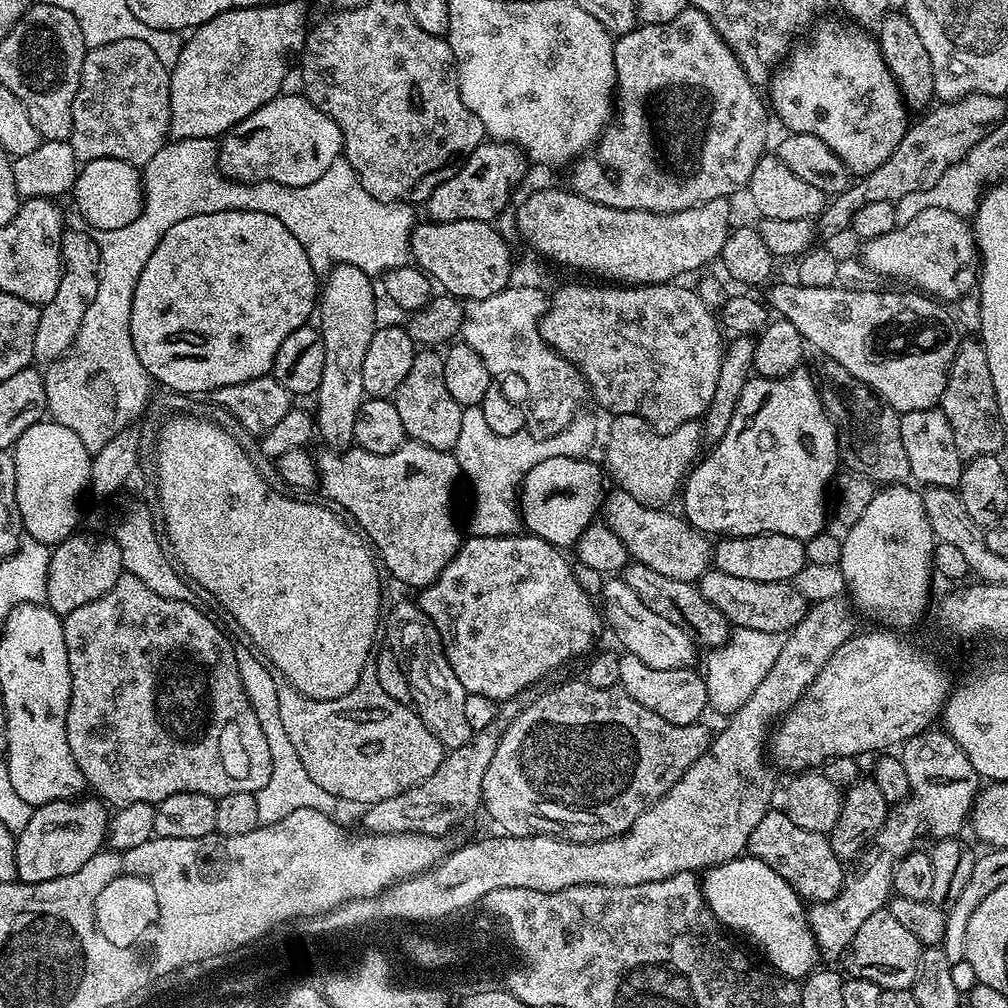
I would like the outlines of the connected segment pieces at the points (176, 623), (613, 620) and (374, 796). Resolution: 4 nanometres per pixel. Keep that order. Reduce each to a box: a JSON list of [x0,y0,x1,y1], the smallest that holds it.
[[63,574,272,806],[600,576,697,670],[272,655,446,806]]

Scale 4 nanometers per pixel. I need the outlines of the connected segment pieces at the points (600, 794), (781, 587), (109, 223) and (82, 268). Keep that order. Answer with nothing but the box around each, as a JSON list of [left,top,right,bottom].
[[482,678,710,840],[698,570,810,634],[76,158,144,232],[33,228,99,364]]

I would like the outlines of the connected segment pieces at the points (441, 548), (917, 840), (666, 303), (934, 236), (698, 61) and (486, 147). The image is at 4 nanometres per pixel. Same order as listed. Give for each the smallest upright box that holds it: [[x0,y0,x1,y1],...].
[[316,439,462,590],[807,731,982,962],[540,282,726,432],[862,209,981,302],[570,6,770,212],[426,142,530,224]]

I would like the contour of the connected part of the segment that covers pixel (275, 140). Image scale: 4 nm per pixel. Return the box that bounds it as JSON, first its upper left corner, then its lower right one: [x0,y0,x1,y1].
[218,94,343,188]

